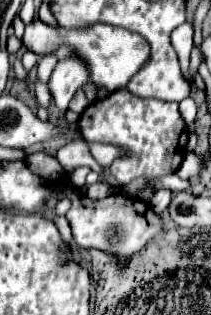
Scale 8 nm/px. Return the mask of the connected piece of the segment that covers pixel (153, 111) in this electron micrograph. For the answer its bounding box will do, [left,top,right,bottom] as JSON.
[79,90,187,186]

